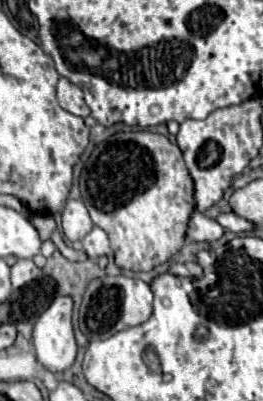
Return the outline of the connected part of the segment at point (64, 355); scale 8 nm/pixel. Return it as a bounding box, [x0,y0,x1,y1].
[33,296,77,372]

